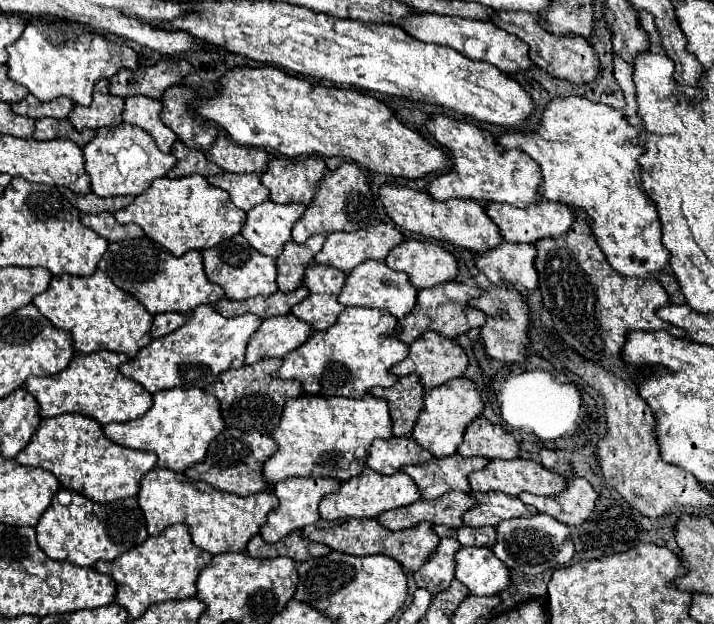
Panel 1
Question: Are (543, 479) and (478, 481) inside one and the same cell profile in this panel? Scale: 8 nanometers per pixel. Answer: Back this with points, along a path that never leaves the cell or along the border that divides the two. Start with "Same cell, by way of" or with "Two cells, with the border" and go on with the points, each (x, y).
Same cell, by way of (536, 484), (511, 481)

